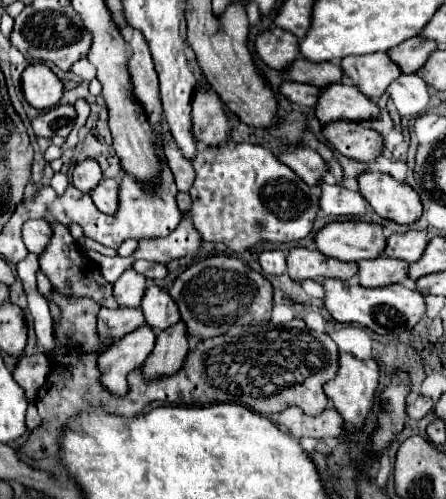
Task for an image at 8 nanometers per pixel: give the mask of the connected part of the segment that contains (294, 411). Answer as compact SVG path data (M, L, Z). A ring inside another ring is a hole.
M290 406L282 412L282 424L292 432L296 438L312 436L312 438L338 438L342 434L342 416L336 408L328 408L320 416L308 416L298 406Z

